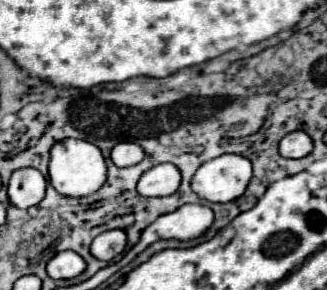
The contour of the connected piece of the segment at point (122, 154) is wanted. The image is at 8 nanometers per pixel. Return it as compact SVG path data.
M118 143L114 149L112 149L112 155L110 159L114 161L116 167L132 167L136 163L140 163L144 159L144 149L136 143Z

